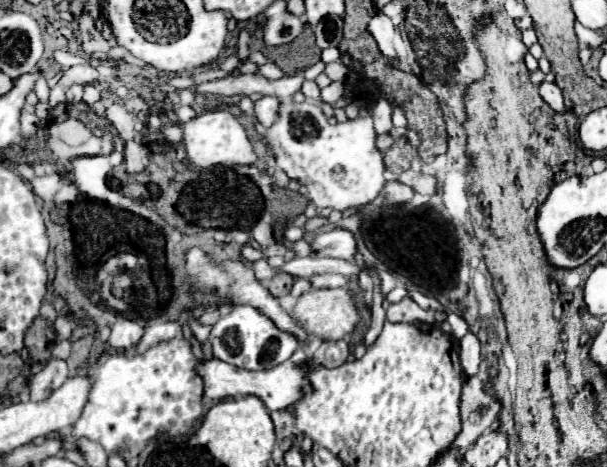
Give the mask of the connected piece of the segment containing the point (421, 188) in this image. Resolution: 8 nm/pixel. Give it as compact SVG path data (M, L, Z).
M407 170L403 176L399 176L399 180L409 184L413 190L417 190L421 194L427 194L427 196L433 196L437 192L437 180L429 174L423 174L423 172Z

